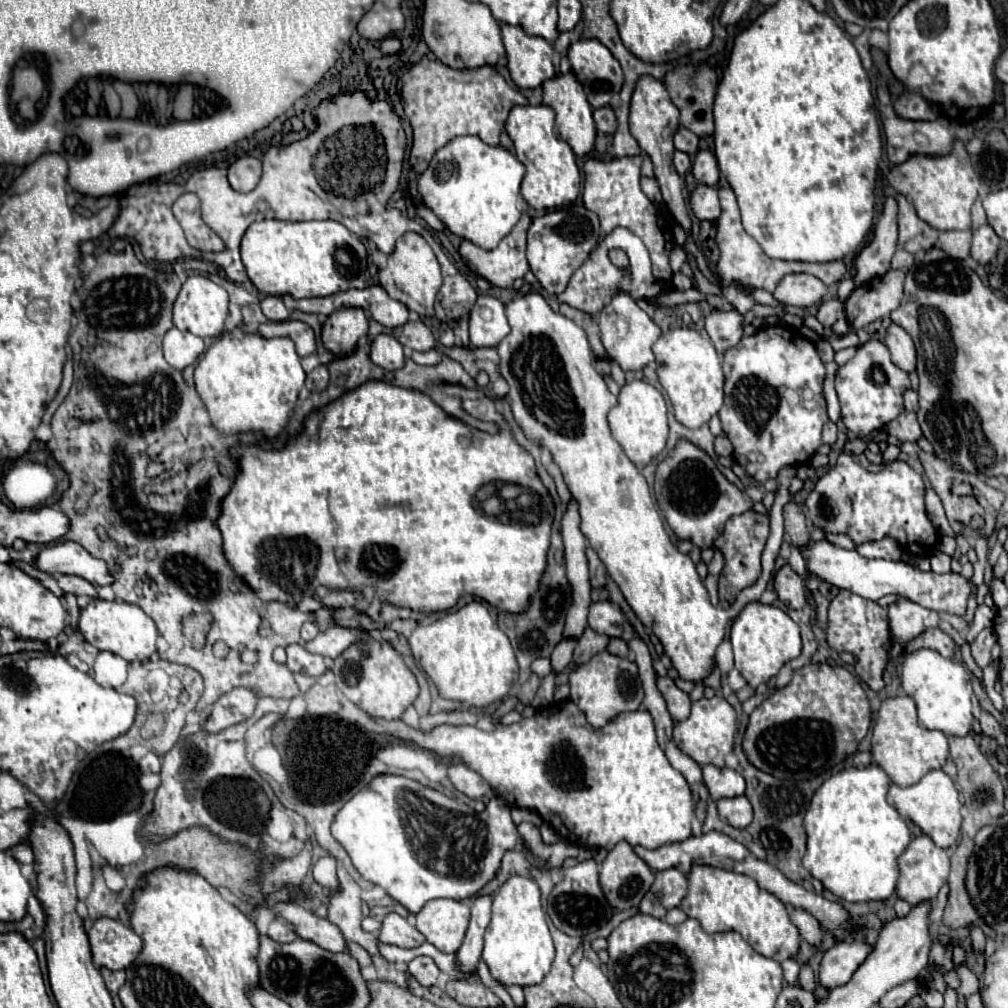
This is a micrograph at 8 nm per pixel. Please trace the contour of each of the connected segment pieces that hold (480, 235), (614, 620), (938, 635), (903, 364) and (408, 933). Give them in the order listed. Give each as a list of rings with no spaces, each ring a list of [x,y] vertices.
[[[455,137],[435,153],[431,165],[419,177],[419,195],[423,195],[423,203],[439,217],[439,221],[451,233],[479,245],[481,249],[495,249],[495,245],[499,245],[499,241],[515,227],[523,213],[519,207],[519,185],[523,175],[525,167],[507,149],[489,147],[479,137]]]
[[[599,601],[591,603],[589,609],[589,627],[601,635],[607,637],[621,637],[625,619],[621,615],[621,609],[615,607],[611,601]]]
[[[939,627],[927,629],[927,631],[923,631],[919,637],[911,639],[911,641],[905,645],[905,651],[911,653],[911,651],[923,649],[923,647],[937,651],[937,653],[941,653],[943,657],[953,657],[953,653],[955,653],[955,643],[953,643],[953,639],[951,639],[947,633],[943,633]]]
[[[891,323],[891,327],[887,329],[885,347],[891,353],[891,361],[899,369],[903,369],[907,373],[915,371],[915,345],[911,341],[911,335],[903,327]]]
[[[389,913],[381,923],[379,941],[409,949],[409,947],[419,947],[421,943],[425,943],[425,937],[401,915]]]

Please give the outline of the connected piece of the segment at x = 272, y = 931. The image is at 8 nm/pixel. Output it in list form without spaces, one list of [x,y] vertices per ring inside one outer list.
[[[275,919],[271,925],[269,925],[269,931],[267,935],[273,939],[273,941],[279,941],[279,943],[291,943],[295,939],[295,933],[291,933],[291,929],[287,929],[287,925],[283,925],[283,921]]]

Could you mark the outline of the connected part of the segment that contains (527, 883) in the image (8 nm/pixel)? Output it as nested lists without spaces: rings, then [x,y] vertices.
[[[511,877],[493,897],[491,923],[485,931],[485,947],[481,959],[501,985],[537,985],[549,973],[555,957],[553,939],[539,901],[539,887],[529,877]]]

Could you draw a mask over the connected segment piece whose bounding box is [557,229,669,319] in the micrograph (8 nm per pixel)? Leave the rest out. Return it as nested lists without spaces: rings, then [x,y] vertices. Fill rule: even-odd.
[[[615,229],[611,231],[611,235],[607,235],[603,239],[603,243],[589,255],[589,259],[573,273],[567,289],[563,293],[557,295],[557,301],[559,303],[567,303],[579,311],[585,311],[585,313],[591,313],[595,319],[599,315],[599,311],[613,299],[613,295],[617,295],[619,291],[627,291],[633,299],[651,299],[659,293],[665,293],[669,289],[669,285],[665,281],[659,281],[653,277],[651,273],[651,259],[649,259],[649,253],[643,245],[643,241],[639,237],[635,237],[629,229]],[[609,249],[623,249],[629,257],[629,267],[627,269],[621,269],[617,265],[613,265],[607,257],[607,251]]]

